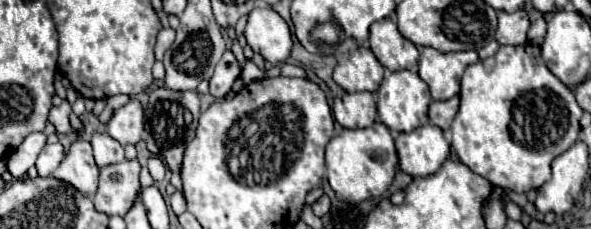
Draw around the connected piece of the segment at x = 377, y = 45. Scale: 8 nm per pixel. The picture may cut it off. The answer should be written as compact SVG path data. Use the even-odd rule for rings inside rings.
M389 18L371 26L371 50L389 70L417 70L419 52L415 44L403 38L397 24Z

